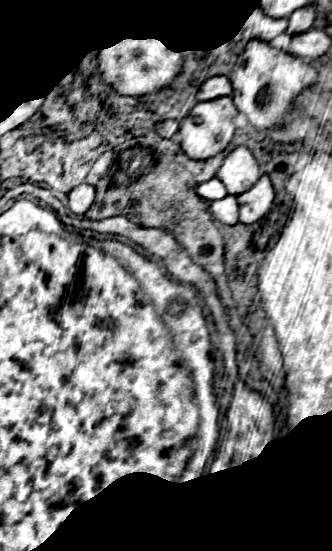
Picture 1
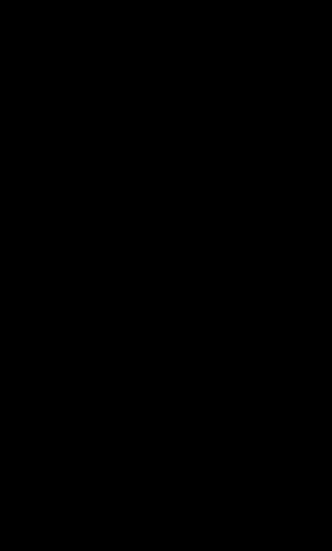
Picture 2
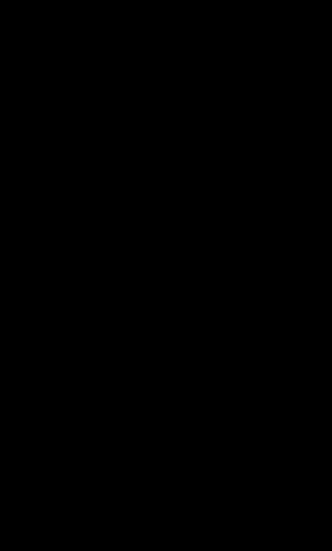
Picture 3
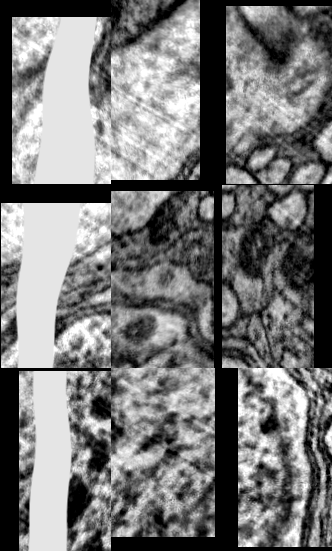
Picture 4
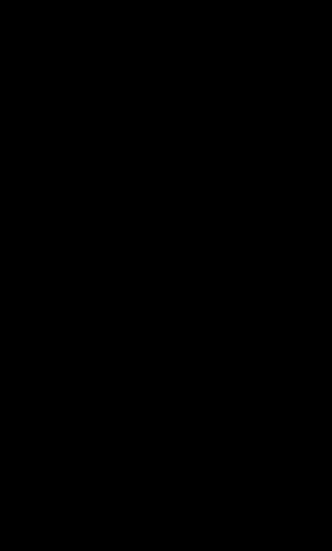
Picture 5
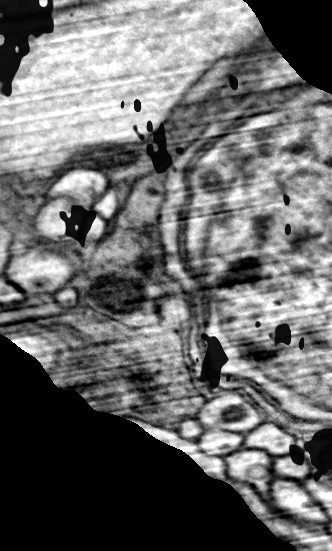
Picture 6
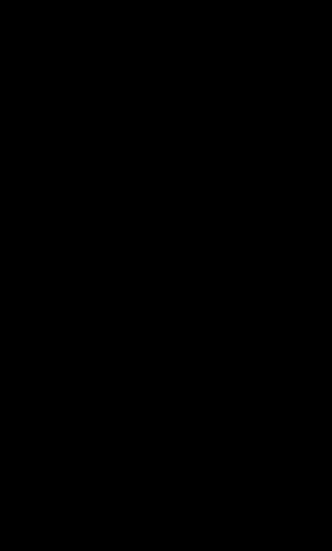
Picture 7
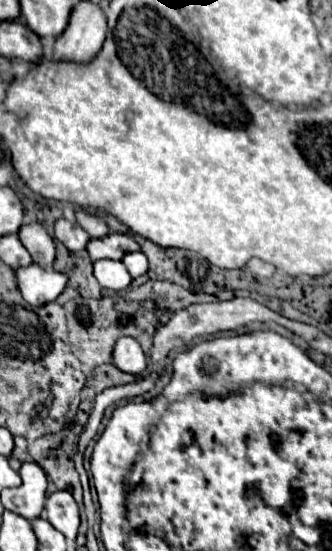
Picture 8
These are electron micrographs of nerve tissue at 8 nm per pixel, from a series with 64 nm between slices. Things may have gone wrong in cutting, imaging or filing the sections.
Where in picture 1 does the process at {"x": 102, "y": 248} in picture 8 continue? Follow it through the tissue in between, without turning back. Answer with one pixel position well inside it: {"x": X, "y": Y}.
{"x": 253, "y": 204}

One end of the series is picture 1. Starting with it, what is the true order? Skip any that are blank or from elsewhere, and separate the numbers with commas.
1, 6, 4, 8

